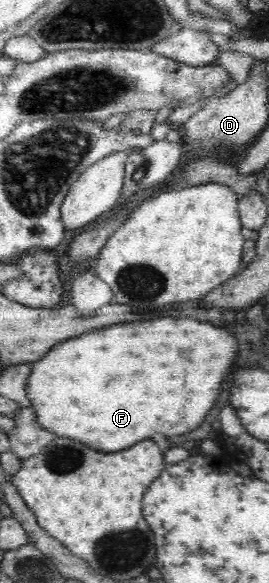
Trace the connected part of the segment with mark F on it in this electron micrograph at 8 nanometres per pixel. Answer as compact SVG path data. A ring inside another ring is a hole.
M193 318L125 322L53 346L43 358L33 363L27 378L27 395L33 404L35 419L45 430L79 440L99 452L117 452L139 440L151 438L155 432L181 436L201 426L221 396L221 388L237 362L237 354L237 338L227 328L211 322Z

